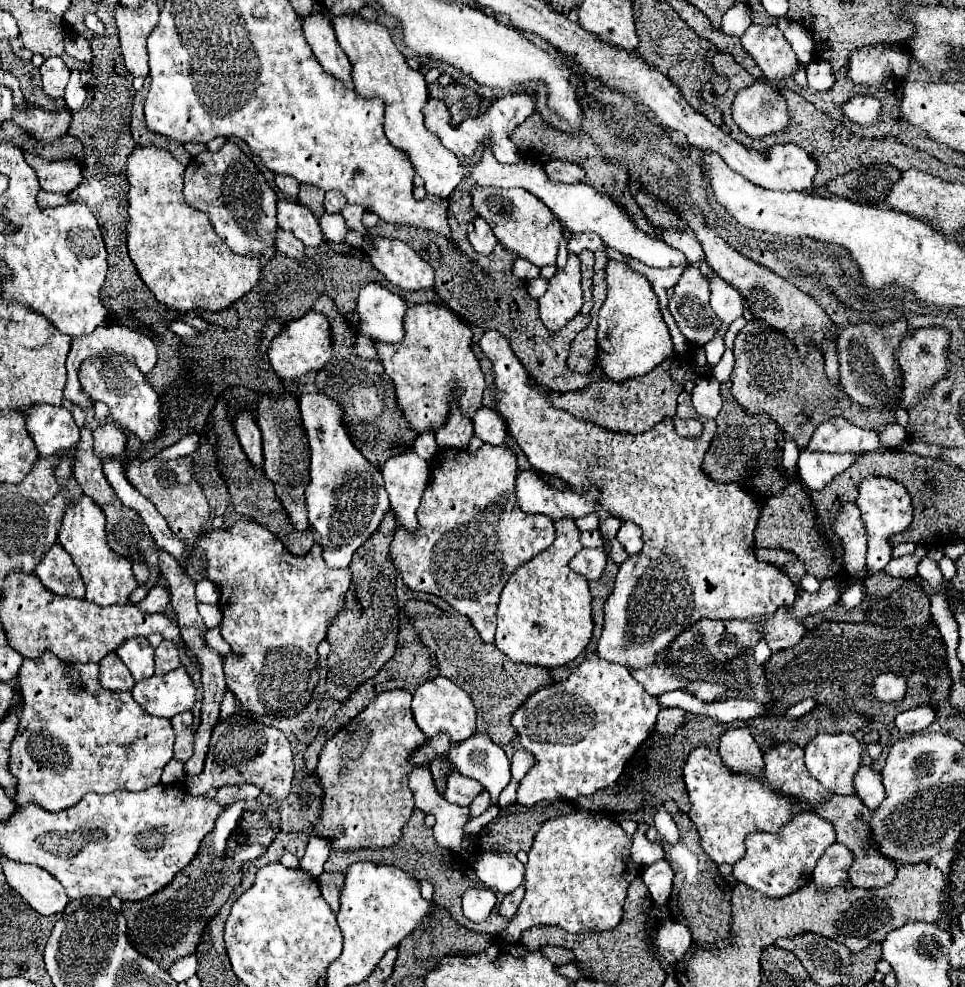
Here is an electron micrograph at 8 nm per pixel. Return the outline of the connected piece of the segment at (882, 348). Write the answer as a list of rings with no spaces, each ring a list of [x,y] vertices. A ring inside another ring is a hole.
[[[898,320],[888,326],[858,324],[840,332],[838,336],[838,362],[840,362],[840,384],[850,400],[862,408],[888,408],[892,416],[906,426],[908,412],[900,406],[902,402],[902,368],[898,366],[896,350],[906,338],[908,326],[906,320]]]

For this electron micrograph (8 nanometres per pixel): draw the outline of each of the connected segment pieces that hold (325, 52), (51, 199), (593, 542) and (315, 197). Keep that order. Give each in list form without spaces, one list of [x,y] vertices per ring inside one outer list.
[[[314,12],[306,20],[302,20],[302,26],[304,26],[304,36],[312,46],[312,52],[320,62],[320,66],[324,68],[324,72],[340,80],[344,88],[354,90],[354,80],[350,78],[350,62],[344,50],[338,46],[330,20]]]
[[[50,192],[38,194],[38,206],[42,206],[42,208],[60,206],[60,204],[66,204],[66,202],[68,202],[68,196],[64,196],[64,194],[50,194]]]
[[[594,530],[594,532],[582,532],[580,542],[582,542],[584,548],[602,548],[604,546],[604,540],[602,540],[602,536],[600,536],[598,530]]]
[[[300,186],[300,194],[298,194],[298,200],[306,206],[306,208],[310,208],[310,212],[316,216],[316,218],[320,218],[322,214],[324,214],[324,204],[322,204],[322,200],[324,200],[324,192],[320,190],[320,188],[314,188],[314,186]]]

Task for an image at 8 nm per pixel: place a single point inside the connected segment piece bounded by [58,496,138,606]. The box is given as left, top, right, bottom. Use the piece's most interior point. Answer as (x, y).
(108, 576)

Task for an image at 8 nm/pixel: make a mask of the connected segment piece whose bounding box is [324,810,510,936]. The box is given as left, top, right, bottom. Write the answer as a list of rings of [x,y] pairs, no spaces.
[[[414,810],[410,820],[404,824],[402,828],[402,838],[398,844],[390,846],[390,848],[374,848],[374,850],[368,850],[368,848],[362,848],[362,850],[338,850],[338,852],[332,852],[328,862],[324,864],[324,872],[334,872],[334,870],[346,870],[350,864],[354,864],[356,860],[370,860],[370,862],[382,862],[382,864],[394,864],[398,868],[402,868],[404,872],[408,872],[410,876],[414,876],[416,880],[428,880],[432,886],[434,886],[434,902],[438,902],[438,906],[446,908],[452,918],[460,924],[460,926],[466,926],[468,930],[474,930],[474,932],[484,932],[484,934],[498,934],[502,930],[506,930],[506,926],[510,924],[508,918],[502,918],[498,908],[492,910],[492,914],[488,916],[488,920],[476,924],[468,918],[462,916],[462,894],[468,890],[468,888],[482,888],[482,882],[478,882],[478,876],[474,874],[472,866],[462,858],[462,856],[454,856],[452,852],[448,850],[442,850],[434,836],[432,836],[432,828],[426,828],[424,824],[424,812],[420,810]]]

